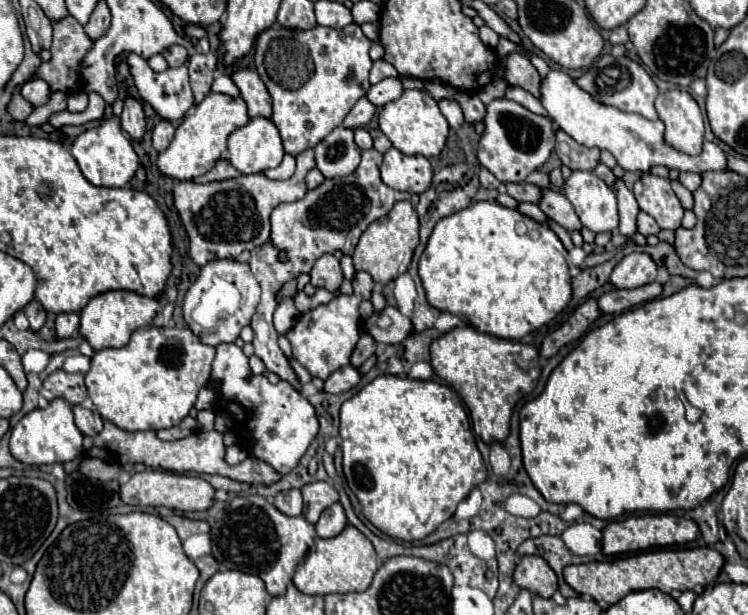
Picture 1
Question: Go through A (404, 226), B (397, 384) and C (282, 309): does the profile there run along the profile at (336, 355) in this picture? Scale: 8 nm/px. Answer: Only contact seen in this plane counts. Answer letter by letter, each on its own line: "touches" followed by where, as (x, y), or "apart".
A: touches (367, 273)
B: apart
C: touches (293, 325)

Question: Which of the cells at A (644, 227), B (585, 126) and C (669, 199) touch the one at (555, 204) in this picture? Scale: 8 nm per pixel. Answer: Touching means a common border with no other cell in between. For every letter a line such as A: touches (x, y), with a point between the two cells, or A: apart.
A: apart
B: apart
C: apart

